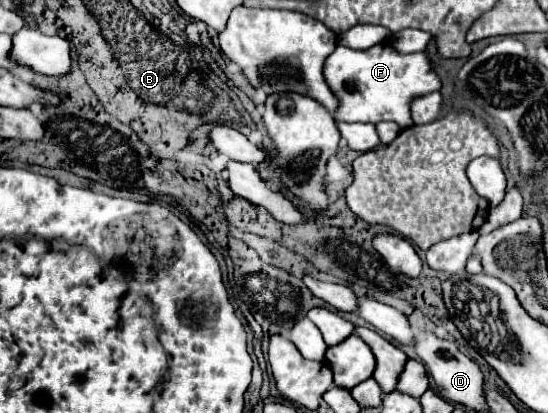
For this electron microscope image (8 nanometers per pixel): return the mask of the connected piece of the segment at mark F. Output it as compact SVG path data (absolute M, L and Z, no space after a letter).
M381 42L367 50L351 50L339 44L325 62L325 78L335 96L341 100L335 120L371 124L391 120L401 128L414 125L410 110L415 98L441 90L441 78L433 70L427 54L415 52L403 56L395 50L393 42Z

